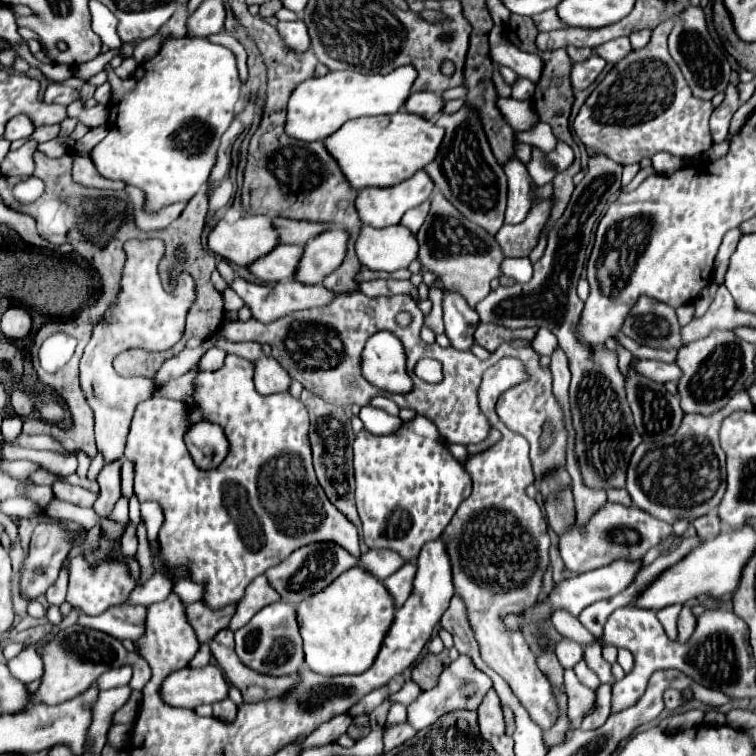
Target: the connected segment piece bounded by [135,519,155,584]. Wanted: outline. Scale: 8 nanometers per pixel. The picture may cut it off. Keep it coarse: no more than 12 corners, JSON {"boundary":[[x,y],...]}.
{"boundary":[[143,520],[137,526],[138,548],[135,553],[141,567],[137,584],[154,574],[152,552]]}

